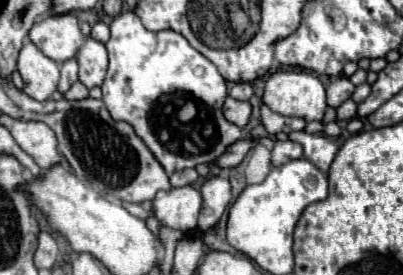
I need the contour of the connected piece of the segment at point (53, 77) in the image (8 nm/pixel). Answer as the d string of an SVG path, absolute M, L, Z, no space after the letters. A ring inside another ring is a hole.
M32 42L24 44L18 56L18 72L24 80L24 92L34 100L48 100L58 84L58 64L44 56Z

